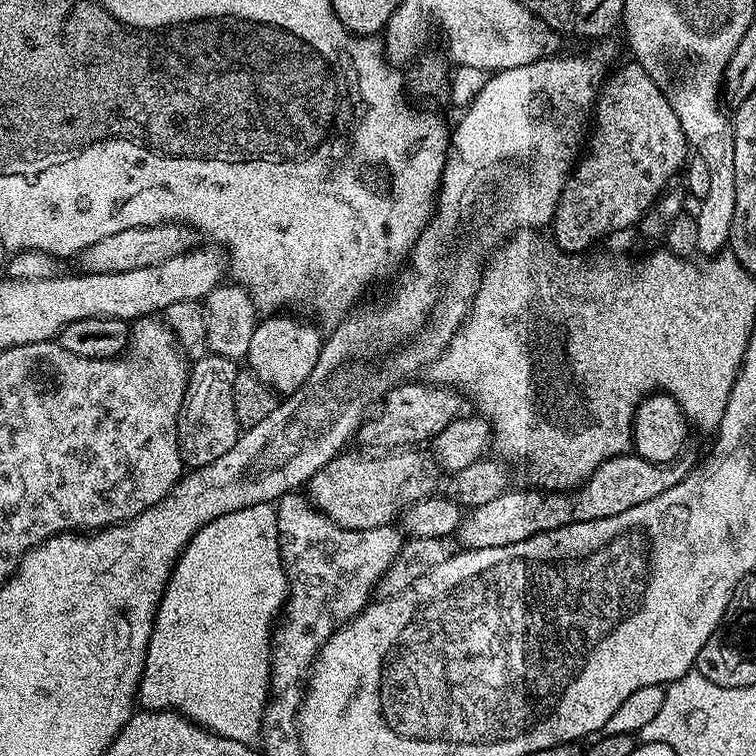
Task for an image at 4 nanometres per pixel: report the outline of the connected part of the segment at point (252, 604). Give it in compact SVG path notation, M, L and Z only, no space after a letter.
M255 504L242 510L234 510L202 526L198 534L184 547L184 553L176 560L172 568L172 577L168 585L164 587L164 593L160 599L160 607L156 609L156 620L152 624L150 642L146 650L146 662L144 673L140 679L140 691L138 700L145 709L162 712L179 712L180 715L193 720L200 727L209 732L218 734L222 738L230 738L234 742L242 742L249 746L255 745L260 738L260 727L264 717L264 707L270 699L270 685L272 682L272 634L274 625L281 615L282 609L288 599L288 575L284 573L284 563L280 557L280 539L278 538L278 526L276 525L276 510L272 504Z

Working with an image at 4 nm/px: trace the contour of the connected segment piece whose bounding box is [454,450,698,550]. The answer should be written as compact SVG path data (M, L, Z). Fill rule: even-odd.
M691 450L681 452L678 459L673 460L671 464L646 462L635 454L612 456L606 462L602 462L598 470L594 470L594 474L590 474L590 478L575 490L567 492L509 490L498 494L498 498L493 498L491 502L467 509L460 517L460 525L456 527L454 536L459 547L464 550L493 548L510 546L514 542L526 542L526 538L558 530L567 524L610 518L614 514L622 514L622 510L630 510L630 506L638 506L638 502L650 502L650 498L666 494L670 486L678 486L682 478L689 476L697 463L698 456Z

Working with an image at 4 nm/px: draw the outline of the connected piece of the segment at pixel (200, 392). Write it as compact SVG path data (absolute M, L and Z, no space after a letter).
M205 354L191 365L180 417L176 423L176 437L182 462L189 469L201 468L222 458L234 442L238 442L241 426L234 414L234 378L237 361L225 356Z

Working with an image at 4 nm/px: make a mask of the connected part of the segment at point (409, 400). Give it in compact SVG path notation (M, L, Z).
M410 380L392 388L381 401L377 412L361 424L356 438L363 443L363 447L372 450L391 450L427 443L461 413L462 402L457 389L414 381Z

